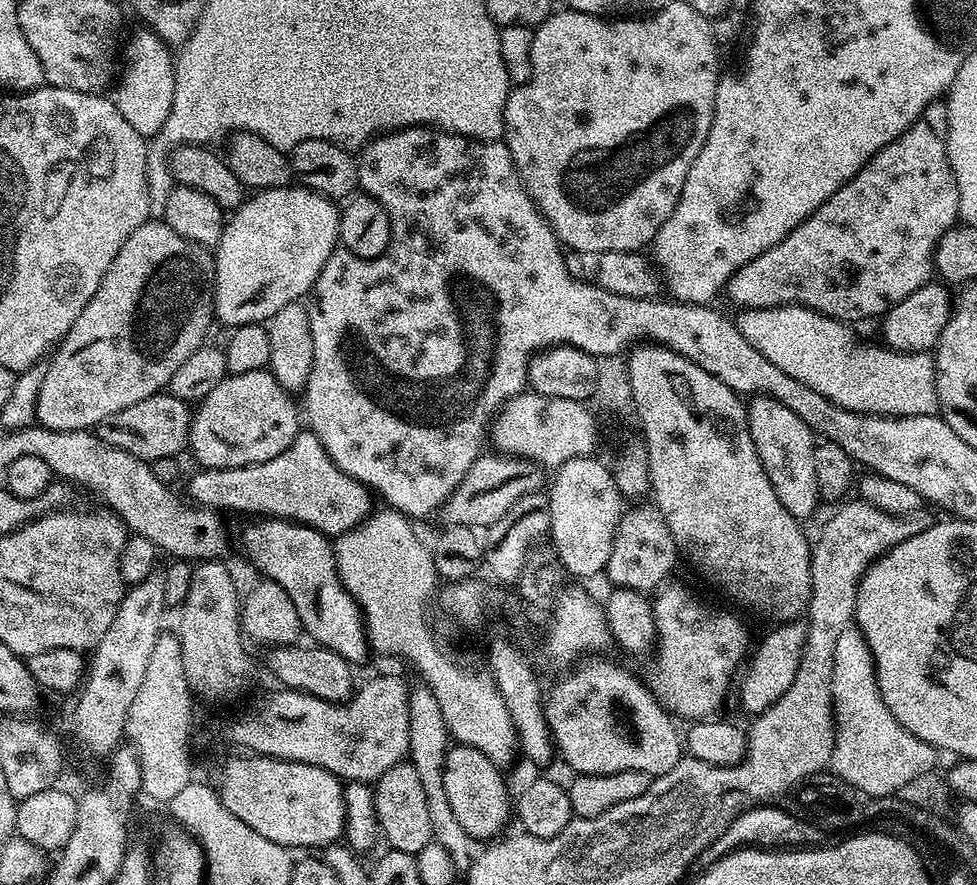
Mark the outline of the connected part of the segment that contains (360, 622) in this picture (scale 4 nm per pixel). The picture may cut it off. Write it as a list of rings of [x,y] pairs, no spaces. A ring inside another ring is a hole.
[[[256,518],[253,521],[253,524],[248,524],[244,528],[244,552],[248,555],[249,562],[260,571],[259,575],[263,579],[278,582],[278,586],[282,586],[282,590],[290,594],[290,602],[294,602],[298,610],[301,629],[307,635],[309,632],[319,647],[329,648],[330,651],[346,658],[349,664],[359,666],[367,656],[370,656],[364,613],[353,596],[348,593],[344,583],[340,581],[333,541],[318,530],[305,524],[294,524],[291,520]]]

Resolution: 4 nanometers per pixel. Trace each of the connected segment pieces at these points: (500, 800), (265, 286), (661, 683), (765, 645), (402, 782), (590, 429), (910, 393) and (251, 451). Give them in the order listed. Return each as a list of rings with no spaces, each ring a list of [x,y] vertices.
[[[465,744],[449,747],[444,763],[444,781],[446,782],[446,798],[450,798],[450,807],[454,810],[454,818],[462,825],[462,830],[471,836],[473,841],[491,841],[499,837],[500,832],[510,820],[510,796],[504,785],[505,773],[482,750],[474,750]]]
[[[303,186],[262,188],[253,191],[227,217],[222,238],[216,243],[216,289],[214,316],[229,329],[247,324],[264,324],[282,306],[303,301],[311,293],[322,266],[340,244],[340,208],[320,192]]]
[[[668,582],[663,585],[655,593],[654,599],[652,600],[652,609],[654,610],[654,618],[656,619],[656,647],[654,649],[654,657],[656,656],[656,665],[652,668],[652,673],[646,676],[646,683],[649,688],[652,689],[652,693],[656,696],[656,701],[668,711],[673,717],[679,718],[681,721],[688,720],[687,722],[695,722],[703,720],[705,718],[712,718],[717,715],[716,712],[724,704],[724,699],[728,696],[728,691],[733,691],[734,688],[734,677],[741,671],[742,665],[745,663],[746,657],[750,652],[750,644],[748,648],[748,628],[735,616],[732,612],[715,612],[712,608],[707,608],[690,589],[684,584],[672,584]]]
[[[803,619],[790,620],[781,623],[777,628],[780,628],[777,632],[766,633],[757,648],[755,645],[738,680],[740,704],[746,711],[752,712],[751,714],[766,711],[770,706],[774,706],[774,702],[778,702],[778,698],[782,698],[782,694],[786,694],[786,690],[790,690],[794,674],[798,674],[798,662],[802,662],[802,646],[806,646],[808,633],[807,623]]]
[[[401,762],[390,766],[386,774],[374,781],[374,806],[376,820],[380,823],[380,831],[388,848],[397,848],[413,854],[420,852],[422,846],[433,843],[430,813],[426,806],[426,793],[422,790],[422,781],[418,778],[418,770],[410,762]]]
[[[531,390],[519,392],[504,403],[490,429],[490,444],[497,453],[521,456],[555,470],[568,460],[592,456],[596,448],[596,420],[587,403],[570,398],[546,398]]]
[[[801,304],[777,308],[746,308],[735,317],[739,332],[758,354],[770,358],[778,370],[798,378],[851,412],[885,416],[934,416],[940,399],[936,393],[936,362],[928,352],[898,352],[876,344],[859,344],[851,323],[824,316]]]
[[[250,370],[246,374],[231,373],[224,377],[206,398],[199,401],[192,418],[192,431],[188,434],[190,452],[196,455],[201,469],[241,468],[247,464],[266,462],[278,458],[290,442],[302,430],[302,412],[294,401],[293,393],[287,392],[268,370]]]

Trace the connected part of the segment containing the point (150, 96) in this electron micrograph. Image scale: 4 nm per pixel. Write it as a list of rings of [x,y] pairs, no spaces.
[[[151,30],[136,32],[132,37],[127,37],[122,48],[122,71],[115,81],[114,99],[118,106],[118,114],[138,130],[146,138],[155,138],[166,126],[166,118],[170,118],[170,110],[174,102],[174,78],[176,65],[174,52],[165,44],[158,34]]]

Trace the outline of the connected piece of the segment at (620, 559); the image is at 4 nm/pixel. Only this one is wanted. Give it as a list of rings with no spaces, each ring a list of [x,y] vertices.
[[[640,502],[629,507],[620,518],[606,577],[608,576],[609,585],[617,588],[629,588],[652,594],[671,577],[668,575],[676,564],[676,556],[678,560],[676,539],[674,534],[670,534],[666,518],[662,518],[660,511],[651,503]]]

